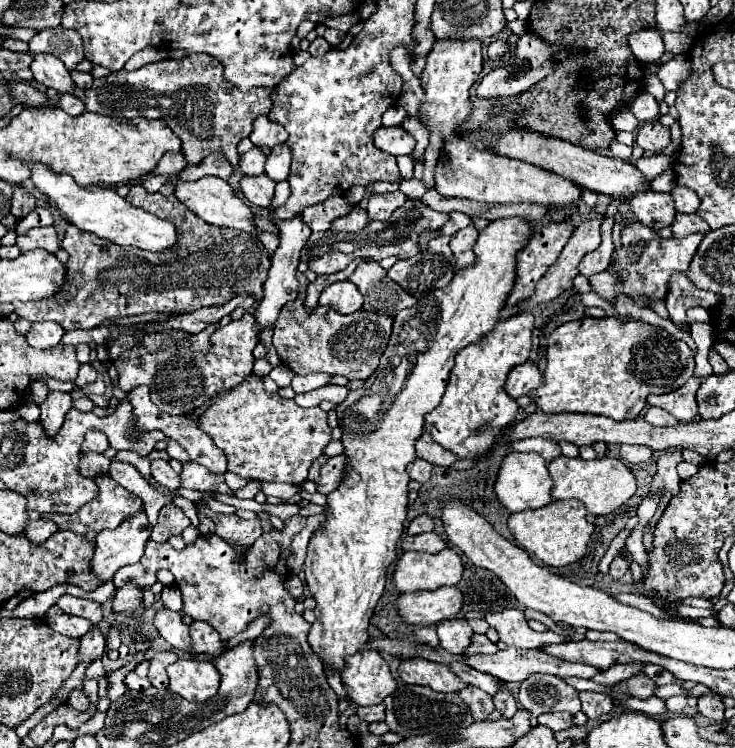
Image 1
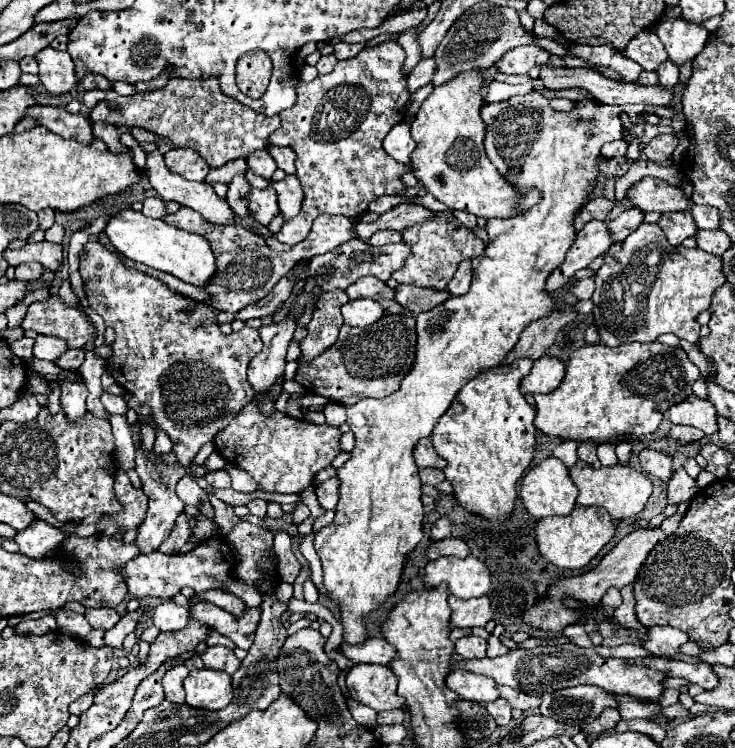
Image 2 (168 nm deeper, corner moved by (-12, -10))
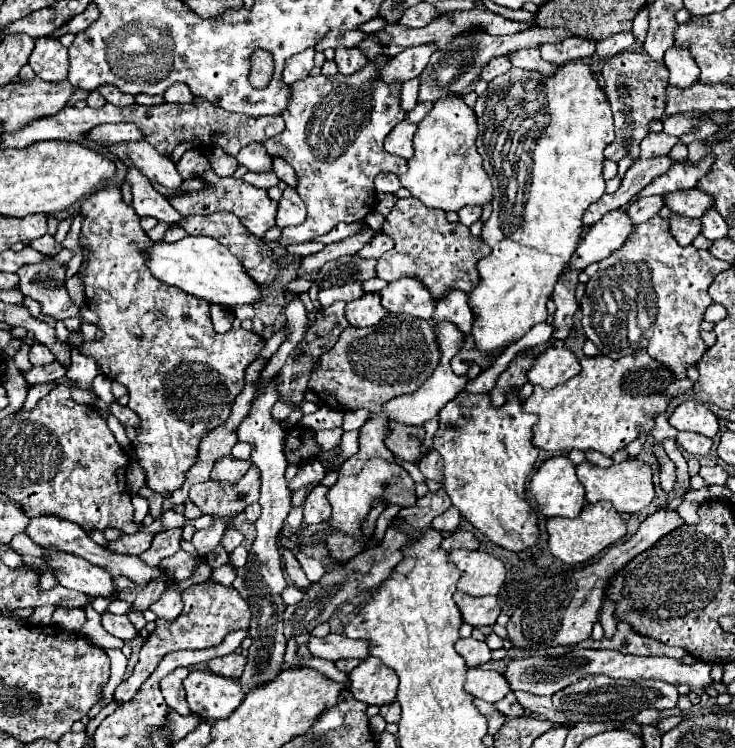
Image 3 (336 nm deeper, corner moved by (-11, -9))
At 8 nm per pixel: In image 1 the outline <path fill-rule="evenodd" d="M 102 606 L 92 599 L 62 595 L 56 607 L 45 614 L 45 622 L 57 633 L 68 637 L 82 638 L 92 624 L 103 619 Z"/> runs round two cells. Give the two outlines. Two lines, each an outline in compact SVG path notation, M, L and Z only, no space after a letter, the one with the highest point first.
M62 595L62 598L57 601L56 607L63 610L63 613L87 619L88 622L94 625L100 623L103 619L102 606L92 599Z
M58 607L50 608L44 620L57 633L68 637L82 638L89 628L92 628L92 624L87 619L63 613Z

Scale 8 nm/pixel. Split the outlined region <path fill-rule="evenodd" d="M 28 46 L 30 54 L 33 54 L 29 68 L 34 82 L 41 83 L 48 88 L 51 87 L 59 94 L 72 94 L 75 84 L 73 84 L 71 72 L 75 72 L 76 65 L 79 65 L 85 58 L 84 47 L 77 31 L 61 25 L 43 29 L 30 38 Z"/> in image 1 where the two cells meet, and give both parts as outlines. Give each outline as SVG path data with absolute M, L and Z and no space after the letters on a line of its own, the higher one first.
M61 25L43 29L28 41L30 54L49 53L58 57L68 71L84 61L84 47L80 35L72 28Z
M49 53L33 54L30 71L34 82L55 89L59 94L72 94L73 84L71 71L68 71L64 63Z

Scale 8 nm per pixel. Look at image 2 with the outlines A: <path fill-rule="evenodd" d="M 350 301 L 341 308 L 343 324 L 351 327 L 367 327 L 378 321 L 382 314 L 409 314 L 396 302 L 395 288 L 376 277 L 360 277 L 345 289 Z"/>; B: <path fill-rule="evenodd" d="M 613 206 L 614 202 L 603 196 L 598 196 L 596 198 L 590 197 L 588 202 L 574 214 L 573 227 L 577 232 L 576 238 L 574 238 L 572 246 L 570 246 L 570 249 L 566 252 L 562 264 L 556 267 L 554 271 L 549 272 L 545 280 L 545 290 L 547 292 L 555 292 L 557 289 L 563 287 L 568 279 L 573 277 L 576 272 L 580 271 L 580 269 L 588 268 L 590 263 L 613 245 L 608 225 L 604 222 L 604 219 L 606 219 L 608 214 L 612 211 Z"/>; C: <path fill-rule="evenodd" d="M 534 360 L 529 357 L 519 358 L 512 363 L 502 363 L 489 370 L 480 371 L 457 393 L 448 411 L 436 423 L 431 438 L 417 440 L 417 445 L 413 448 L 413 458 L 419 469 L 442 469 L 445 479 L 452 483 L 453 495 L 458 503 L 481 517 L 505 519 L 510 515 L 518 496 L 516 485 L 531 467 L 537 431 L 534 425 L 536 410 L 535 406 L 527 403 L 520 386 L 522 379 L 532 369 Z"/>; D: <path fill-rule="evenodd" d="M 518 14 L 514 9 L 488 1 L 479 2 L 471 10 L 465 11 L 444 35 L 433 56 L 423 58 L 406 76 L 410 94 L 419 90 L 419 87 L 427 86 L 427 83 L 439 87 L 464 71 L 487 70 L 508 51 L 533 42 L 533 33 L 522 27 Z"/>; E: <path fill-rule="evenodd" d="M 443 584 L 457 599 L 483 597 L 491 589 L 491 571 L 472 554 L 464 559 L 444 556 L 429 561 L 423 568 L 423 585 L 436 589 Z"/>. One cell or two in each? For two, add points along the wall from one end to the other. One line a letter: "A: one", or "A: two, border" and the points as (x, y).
A: two, border (350, 300), (364, 297), (371, 298), (380, 305), (385, 313)
B: two, border (603, 222), (597, 219), (589, 220), (580, 230), (576, 231)
C: two, border (431, 438), (430, 440), (435, 451), (446, 463), (444, 469)
D: two, border (433, 55), (436, 66), (431, 82)
E: one

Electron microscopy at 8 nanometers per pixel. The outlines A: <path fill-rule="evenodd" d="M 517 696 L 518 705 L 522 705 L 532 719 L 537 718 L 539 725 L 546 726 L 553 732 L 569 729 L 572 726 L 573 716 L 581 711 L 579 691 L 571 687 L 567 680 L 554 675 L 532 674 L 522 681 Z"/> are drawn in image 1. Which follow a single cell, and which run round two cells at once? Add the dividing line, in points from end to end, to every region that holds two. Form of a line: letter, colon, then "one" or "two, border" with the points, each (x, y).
A: two, border (573, 715), (566, 711), (548, 711), (537, 718)

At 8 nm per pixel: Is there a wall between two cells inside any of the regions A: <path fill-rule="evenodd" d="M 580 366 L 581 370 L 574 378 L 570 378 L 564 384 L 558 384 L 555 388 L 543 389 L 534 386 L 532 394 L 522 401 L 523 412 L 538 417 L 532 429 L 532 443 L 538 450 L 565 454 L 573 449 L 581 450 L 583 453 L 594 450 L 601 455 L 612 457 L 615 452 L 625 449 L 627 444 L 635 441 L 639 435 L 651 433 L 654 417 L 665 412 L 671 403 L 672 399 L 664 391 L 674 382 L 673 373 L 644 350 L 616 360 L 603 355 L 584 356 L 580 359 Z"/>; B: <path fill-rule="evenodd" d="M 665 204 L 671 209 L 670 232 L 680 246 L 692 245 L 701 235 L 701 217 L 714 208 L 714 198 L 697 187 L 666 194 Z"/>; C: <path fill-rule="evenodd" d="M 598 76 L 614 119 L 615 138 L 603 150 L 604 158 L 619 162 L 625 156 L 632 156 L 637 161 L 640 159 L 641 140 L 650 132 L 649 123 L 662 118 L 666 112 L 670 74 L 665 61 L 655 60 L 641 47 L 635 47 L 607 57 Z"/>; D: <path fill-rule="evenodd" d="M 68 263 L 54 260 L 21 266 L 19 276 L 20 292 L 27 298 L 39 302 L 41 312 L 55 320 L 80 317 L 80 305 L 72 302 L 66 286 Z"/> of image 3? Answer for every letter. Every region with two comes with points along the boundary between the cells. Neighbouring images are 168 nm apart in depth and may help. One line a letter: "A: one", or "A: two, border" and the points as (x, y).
A: one
B: two, border (672, 214), (686, 217), (700, 219)
C: one
D: one

